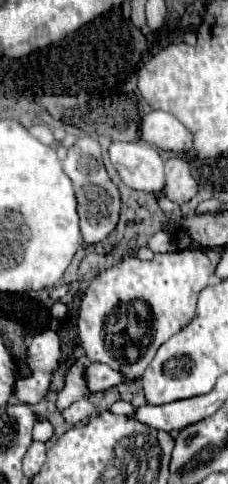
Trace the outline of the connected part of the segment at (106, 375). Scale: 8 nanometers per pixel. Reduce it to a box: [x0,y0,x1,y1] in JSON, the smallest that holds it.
[83,363,123,393]

